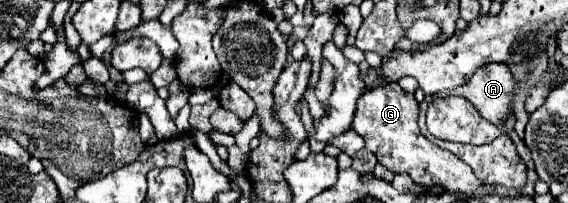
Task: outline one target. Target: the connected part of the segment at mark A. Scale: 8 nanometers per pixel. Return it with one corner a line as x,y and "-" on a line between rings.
489,63
479,67
475,75
461,87
445,91
445,95
459,95
471,101
479,113
491,123
505,123
513,113
517,81
505,63

